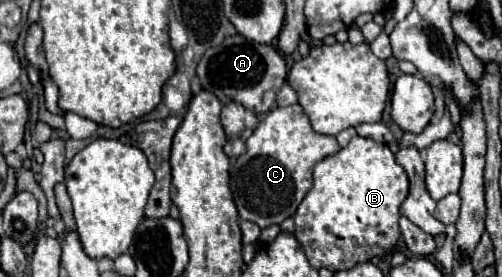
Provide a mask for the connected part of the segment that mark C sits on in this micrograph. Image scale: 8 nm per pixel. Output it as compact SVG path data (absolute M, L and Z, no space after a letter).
M300 104L270 110L246 140L246 154L238 156L230 170L230 188L242 220L256 222L260 228L282 224L294 216L298 204L312 188L312 168L316 162L340 150L334 136L312 130Z

